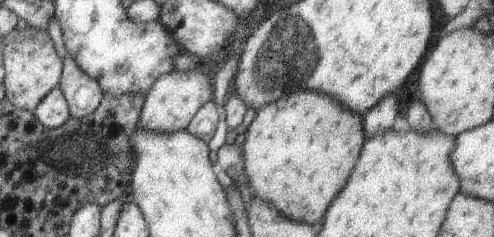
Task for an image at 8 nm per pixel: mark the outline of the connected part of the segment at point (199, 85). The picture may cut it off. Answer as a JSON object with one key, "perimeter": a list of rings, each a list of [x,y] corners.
{"perimeter":[[[200,61],[195,69],[188,71],[172,71],[166,75],[160,75],[156,83],[152,85],[150,93],[145,95],[145,102],[140,112],[139,124],[146,131],[156,133],[176,133],[184,131],[192,118],[206,103],[213,100],[214,88],[210,85],[206,73],[200,70]]]}

